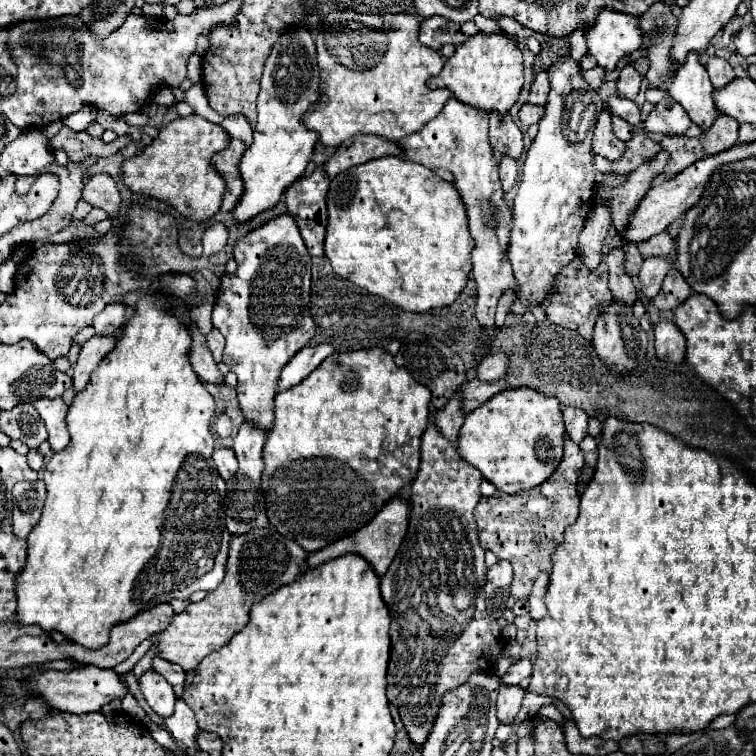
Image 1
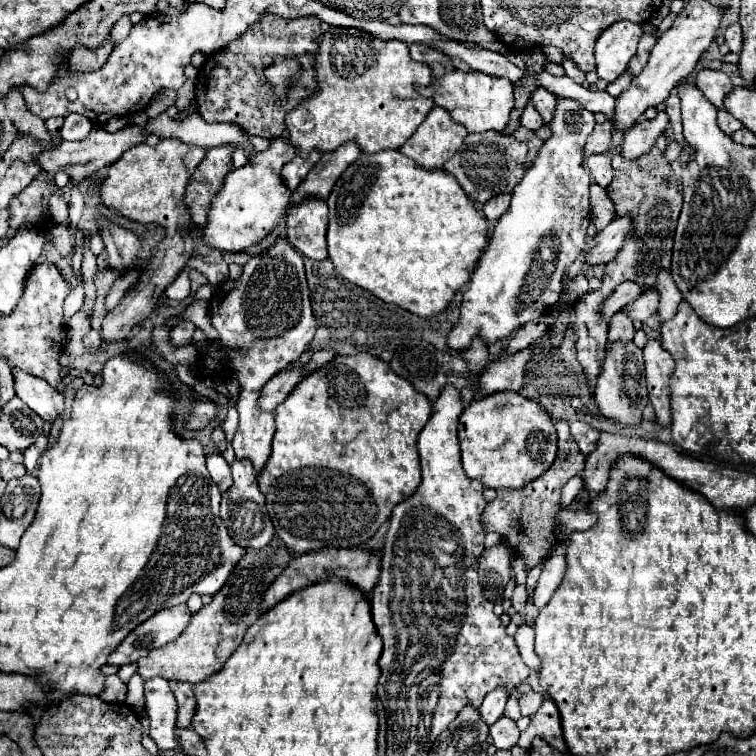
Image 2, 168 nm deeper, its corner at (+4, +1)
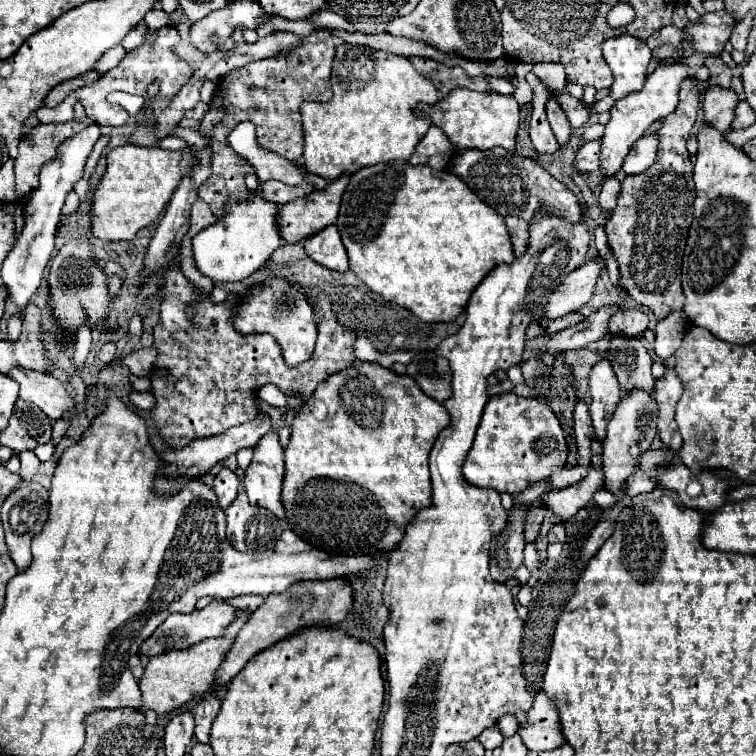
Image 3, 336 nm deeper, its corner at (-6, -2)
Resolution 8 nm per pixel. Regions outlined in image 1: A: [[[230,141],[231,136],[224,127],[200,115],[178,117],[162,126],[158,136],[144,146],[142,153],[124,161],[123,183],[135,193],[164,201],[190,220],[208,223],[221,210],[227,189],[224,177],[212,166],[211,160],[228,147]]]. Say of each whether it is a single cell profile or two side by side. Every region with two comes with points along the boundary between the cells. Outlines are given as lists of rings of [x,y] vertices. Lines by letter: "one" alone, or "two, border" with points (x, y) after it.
A: one

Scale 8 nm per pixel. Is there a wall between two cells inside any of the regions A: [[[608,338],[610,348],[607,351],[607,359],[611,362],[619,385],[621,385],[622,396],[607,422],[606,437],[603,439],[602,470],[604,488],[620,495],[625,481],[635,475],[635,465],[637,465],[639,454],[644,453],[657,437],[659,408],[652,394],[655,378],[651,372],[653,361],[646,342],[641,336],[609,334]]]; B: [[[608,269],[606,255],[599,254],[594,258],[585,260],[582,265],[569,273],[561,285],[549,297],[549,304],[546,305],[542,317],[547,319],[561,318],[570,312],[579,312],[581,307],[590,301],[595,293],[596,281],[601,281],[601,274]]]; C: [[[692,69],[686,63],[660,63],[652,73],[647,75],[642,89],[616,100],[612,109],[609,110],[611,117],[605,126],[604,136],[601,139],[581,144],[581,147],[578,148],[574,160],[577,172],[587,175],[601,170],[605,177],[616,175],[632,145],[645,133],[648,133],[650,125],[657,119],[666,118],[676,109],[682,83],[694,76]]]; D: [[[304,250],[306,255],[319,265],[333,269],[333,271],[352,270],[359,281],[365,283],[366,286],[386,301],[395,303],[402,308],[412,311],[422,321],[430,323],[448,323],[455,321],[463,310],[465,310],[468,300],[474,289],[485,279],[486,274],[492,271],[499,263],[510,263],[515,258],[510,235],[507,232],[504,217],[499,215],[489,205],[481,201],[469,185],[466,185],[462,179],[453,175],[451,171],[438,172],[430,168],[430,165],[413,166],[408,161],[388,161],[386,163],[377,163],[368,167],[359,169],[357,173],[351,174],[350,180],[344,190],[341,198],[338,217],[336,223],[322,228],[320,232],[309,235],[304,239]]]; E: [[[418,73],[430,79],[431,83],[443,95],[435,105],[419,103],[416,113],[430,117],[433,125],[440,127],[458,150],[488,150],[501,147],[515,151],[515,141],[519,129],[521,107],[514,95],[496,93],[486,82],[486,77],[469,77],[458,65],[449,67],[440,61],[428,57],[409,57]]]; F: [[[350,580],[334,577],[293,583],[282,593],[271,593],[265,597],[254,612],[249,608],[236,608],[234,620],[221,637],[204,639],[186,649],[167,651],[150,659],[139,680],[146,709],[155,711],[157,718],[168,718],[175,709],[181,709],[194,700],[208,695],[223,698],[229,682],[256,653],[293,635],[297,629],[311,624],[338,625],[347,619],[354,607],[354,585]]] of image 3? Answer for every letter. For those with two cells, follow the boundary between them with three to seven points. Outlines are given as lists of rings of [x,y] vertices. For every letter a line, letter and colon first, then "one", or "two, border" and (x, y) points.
A: two, border (651, 393), (635, 386), (628, 389), (622, 395)
B: one
C: two, border (601, 139), (600, 154), (601, 169)
D: two, border (335, 224), (347, 254), (349, 269)
E: two, border (491, 90), (474, 90), (457, 86), (443, 96)
F: two, border (251, 612), (217, 669), (216, 682), (226, 686)

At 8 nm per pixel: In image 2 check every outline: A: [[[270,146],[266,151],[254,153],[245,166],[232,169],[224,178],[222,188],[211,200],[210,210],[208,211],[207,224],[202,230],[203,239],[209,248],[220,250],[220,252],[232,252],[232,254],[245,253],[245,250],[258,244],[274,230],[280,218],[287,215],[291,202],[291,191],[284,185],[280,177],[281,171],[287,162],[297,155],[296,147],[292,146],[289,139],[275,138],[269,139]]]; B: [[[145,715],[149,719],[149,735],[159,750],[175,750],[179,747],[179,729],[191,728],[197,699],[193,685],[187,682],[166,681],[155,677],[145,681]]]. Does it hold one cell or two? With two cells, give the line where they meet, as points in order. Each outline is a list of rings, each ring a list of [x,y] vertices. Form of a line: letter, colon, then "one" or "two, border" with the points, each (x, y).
A: one
B: two, border (169, 681), (168, 685), (176, 700), (176, 725), (179, 728)

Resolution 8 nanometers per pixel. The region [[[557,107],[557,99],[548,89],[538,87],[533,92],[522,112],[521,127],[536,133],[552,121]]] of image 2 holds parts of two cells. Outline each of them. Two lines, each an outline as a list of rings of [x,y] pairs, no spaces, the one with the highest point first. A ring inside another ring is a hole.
[[[538,87],[530,97],[531,102],[544,119],[545,125],[552,121],[553,114],[557,107],[557,99],[548,89]]]
[[[528,101],[523,111],[521,114],[521,127],[527,128],[534,133],[544,127],[544,119],[541,118],[540,113],[537,112],[531,102]]]

